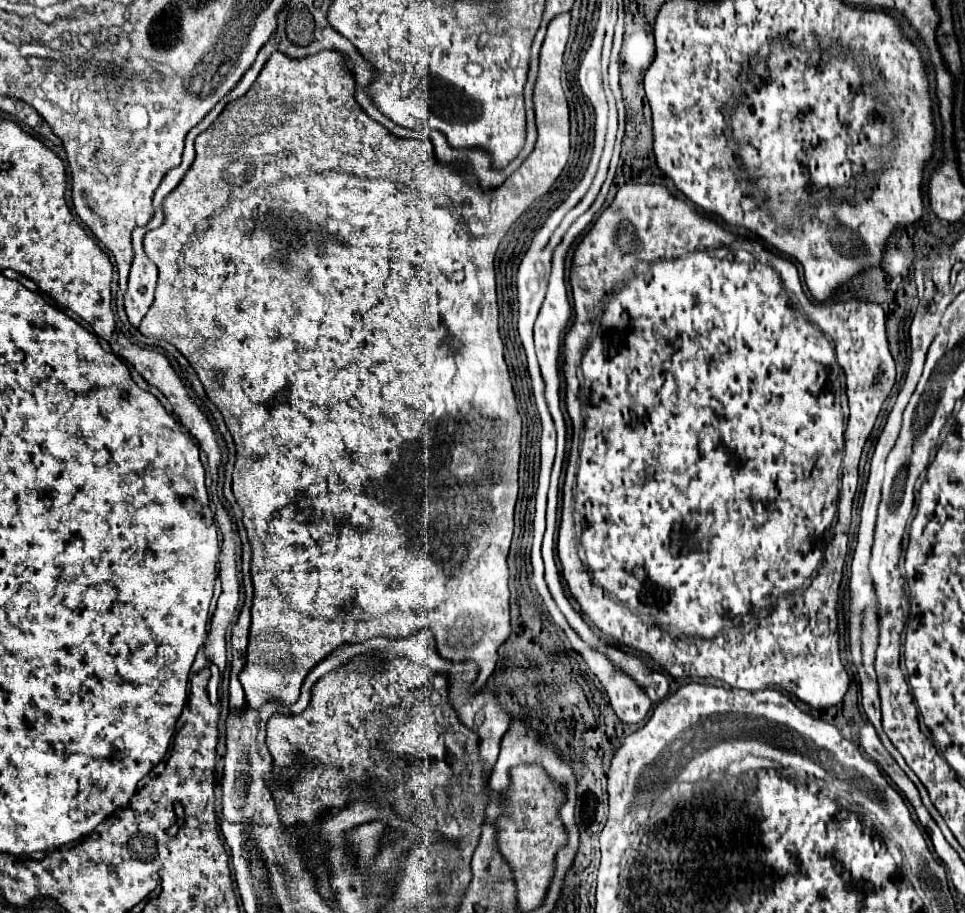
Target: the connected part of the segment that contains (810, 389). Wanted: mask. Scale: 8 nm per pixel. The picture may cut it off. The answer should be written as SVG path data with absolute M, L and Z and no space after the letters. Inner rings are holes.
M624 185L618 189L616 199L612 201L612 205L598 217L598 221L592 225L592 229L588 231L588 235L578 243L576 251L574 251L574 259L572 259L572 273L570 273L570 285L572 285L572 295L574 295L574 313L576 313L576 321L570 327L570 331L566 333L564 339L564 375L566 375L566 407L572 419L573 436L571 444L571 452L568 459L565 475L565 483L563 487L562 498L562 515L558 529L558 539L556 543L557 555L561 563L561 575L563 580L568 583L570 593L574 595L574 599L580 603L580 609L584 613L584 617L588 621L592 621L604 635L614 637L616 641L624 643L630 649L642 651L646 655L650 655L666 673L670 673L672 677L688 677L688 675L696 675L696 677L716 677L718 681L728 683L730 687L736 689L746 689L746 691L758 691L758 689L768 689L768 687L780 687L784 691L788 691L790 695L796 695L800 701L812 705L812 707L830 707L842 701L842 697L848 691L848 673L840 661L840 635L838 635L838 599L840 599L840 581L842 581L842 574L845 564L846 555L848 555L848 531L850 531L851 512L858 486L858 468L862 455L863 448L867 442L872 427L874 427L878 413L886 401L886 397L890 395L894 381L896 381L896 367L894 367L894 359L890 355L888 349L888 339L886 339L886 317L884 317L884 309L878 303L870 303L870 301L858 301L858 299L850 299L850 301L826 301L826 303L812 303L810 299L806 299L806 295L796 297L802 311L806 313L806 317L802 317L800 309L796 305L792 305L790 297L786 295L786 289L782 287L782 279L778 277L778 273L768 265L762 263L760 259L756 259L756 255L752 255L746 245L738 245L734 243L738 241L736 235L724 231L720 225L716 225L714 221L698 215L686 201L676 199L668 193L666 187L662 185ZM638 263L646 263L646 269L642 273L636 273L636 265ZM600 317L600 327L604 331L604 337L592 335L594 323ZM582 361L582 373L584 373L584 383L582 383L582 399L586 403L586 411L584 411L583 403L580 400L580 381L578 379L578 367ZM836 361L838 365L844 369L846 375L846 395L848 395L848 407L850 407L850 415L848 415L848 425L844 423L844 409L842 409L842 369L838 369L838 379L836 379ZM802 589L802 607L794 609L794 615L780 615L776 609L776 603L780 597L788 597L794 591Z

